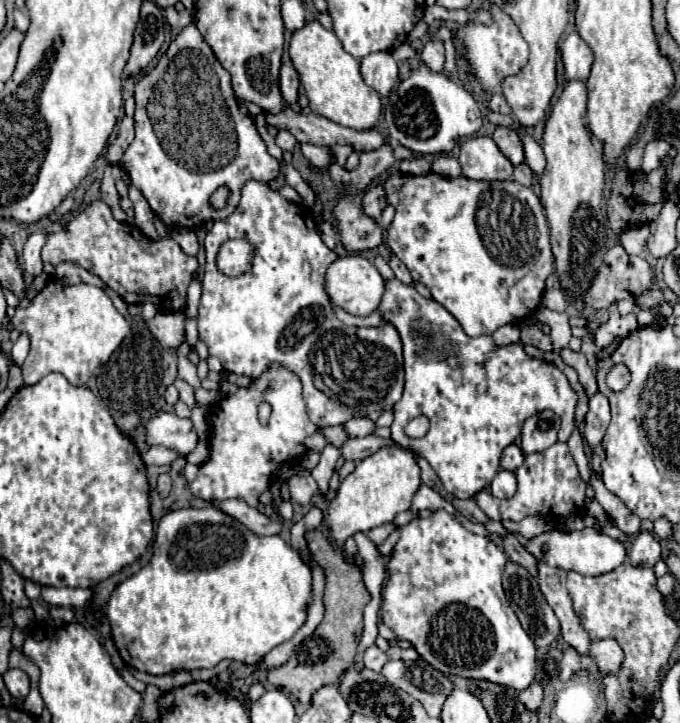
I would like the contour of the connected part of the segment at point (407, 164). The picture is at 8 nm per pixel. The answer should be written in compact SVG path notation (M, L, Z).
M418 157L412 161L402 161L400 163L400 171L402 173L410 173L410 175L428 175L432 171L432 163L426 157Z

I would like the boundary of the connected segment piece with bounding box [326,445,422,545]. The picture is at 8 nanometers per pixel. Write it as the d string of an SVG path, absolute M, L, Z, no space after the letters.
M396 445L382 447L374 455L366 457L356 469L340 483L336 497L328 503L328 525L332 537L342 545L348 537L358 531L370 531L378 525L390 523L398 513L412 507L412 497L420 489L420 467L416 455L410 449L400 449Z

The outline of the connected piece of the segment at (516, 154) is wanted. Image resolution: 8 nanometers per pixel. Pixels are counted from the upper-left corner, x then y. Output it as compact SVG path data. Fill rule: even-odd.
M498 125L494 135L492 135L494 143L498 145L498 149L514 163L514 165L520 165L526 157L524 157L524 143L518 135L516 129L510 129L510 127L502 127Z

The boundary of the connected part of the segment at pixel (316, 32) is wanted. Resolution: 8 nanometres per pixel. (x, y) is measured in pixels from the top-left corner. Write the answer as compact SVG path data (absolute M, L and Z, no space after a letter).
M318 21L304 25L292 35L290 57L300 75L300 81L310 99L310 109L326 115L330 121L356 131L368 131L378 125L382 101L360 75L360 63L342 49L342 43L332 31L326 31Z

